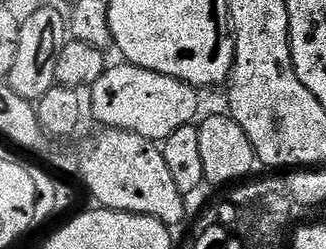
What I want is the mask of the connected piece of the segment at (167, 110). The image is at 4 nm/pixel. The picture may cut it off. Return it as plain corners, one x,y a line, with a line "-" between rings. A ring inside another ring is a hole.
128,64
110,65
103,76
91,87
87,102
91,114
101,121
100,125
112,130
133,131
155,143
164,142
175,128
183,128
196,123
197,109
201,102
197,99
198,87
180,82
178,78
163,76
147,68

